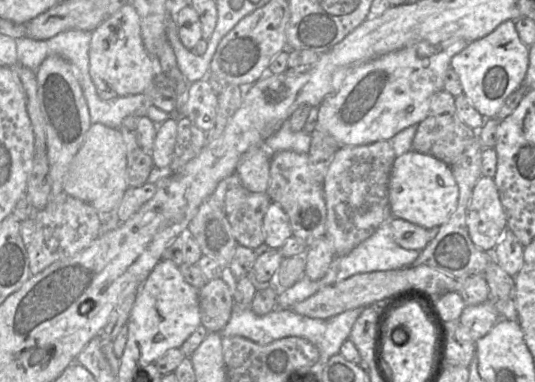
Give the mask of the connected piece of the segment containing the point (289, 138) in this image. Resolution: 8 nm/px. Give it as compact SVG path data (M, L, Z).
M289 119L284 121L280 128L268 137L263 146L271 153L280 151L294 151L308 154L311 145L311 134L301 131L293 131Z

